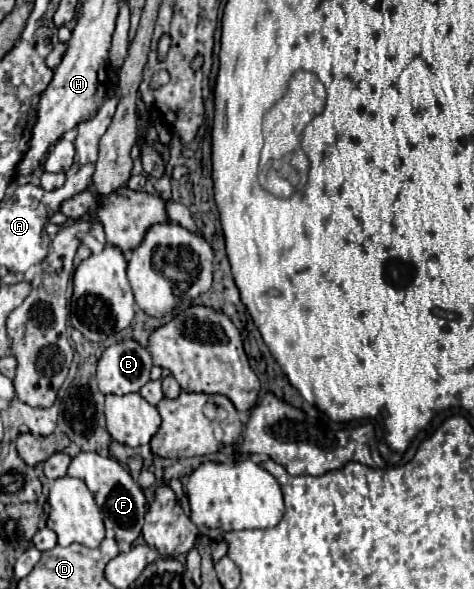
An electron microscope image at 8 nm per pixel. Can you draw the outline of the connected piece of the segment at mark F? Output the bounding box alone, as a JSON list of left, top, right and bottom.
[68,452,146,544]

